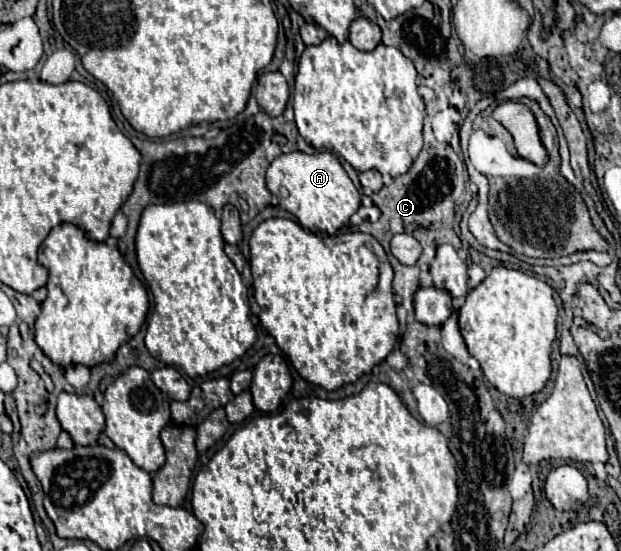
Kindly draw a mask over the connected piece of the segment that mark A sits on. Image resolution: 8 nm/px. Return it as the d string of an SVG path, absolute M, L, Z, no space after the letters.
M288 152L288 154L280 154L270 168L266 170L266 188L278 198L278 204L296 216L296 220L300 222L302 228L314 232L314 234L336 234L342 226L348 224L350 216L358 210L360 206L360 192L356 190L356 186L352 184L352 180L348 178L346 170L342 168L342 164L338 162L338 158L332 152L316 152L316 154L304 154L304 152Z

